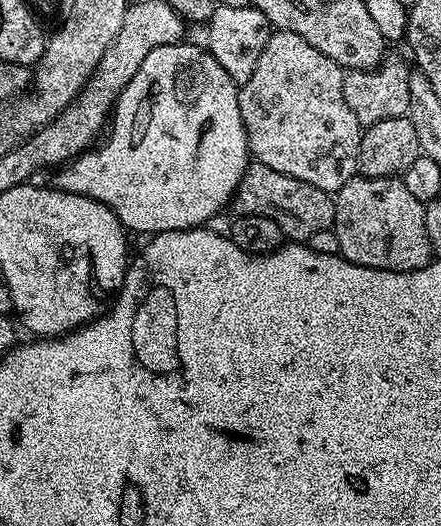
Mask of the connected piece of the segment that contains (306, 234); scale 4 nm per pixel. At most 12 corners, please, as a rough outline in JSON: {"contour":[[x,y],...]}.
{"contour":[[253,161],[234,216],[271,217],[286,240],[332,228],[330,192]]}

